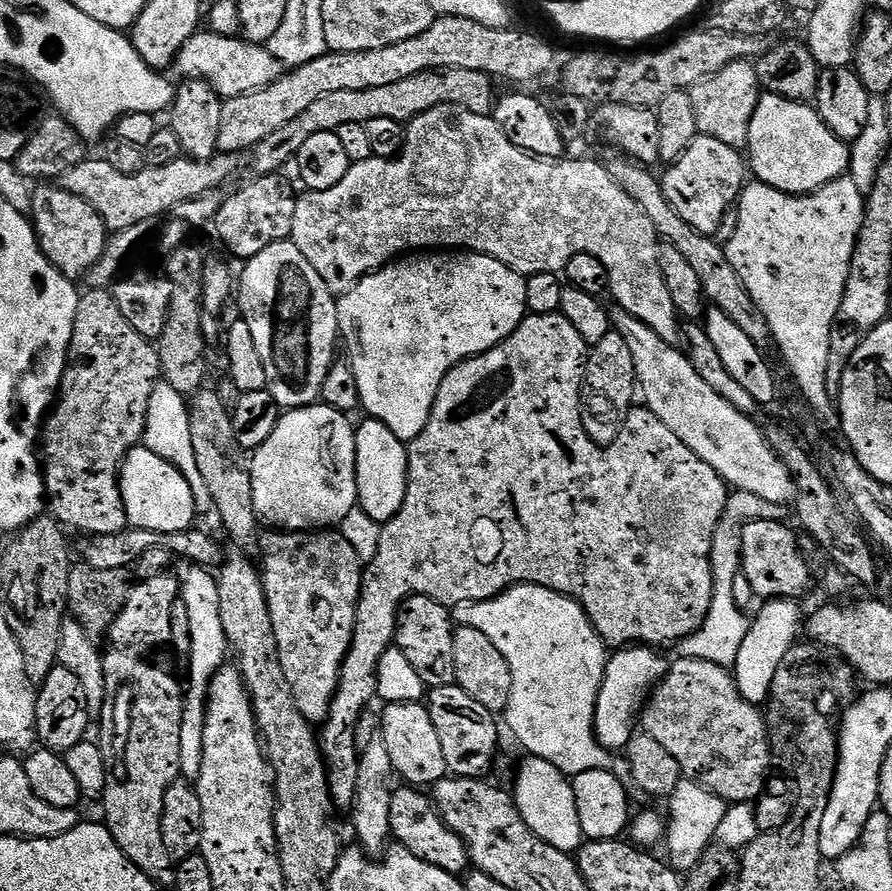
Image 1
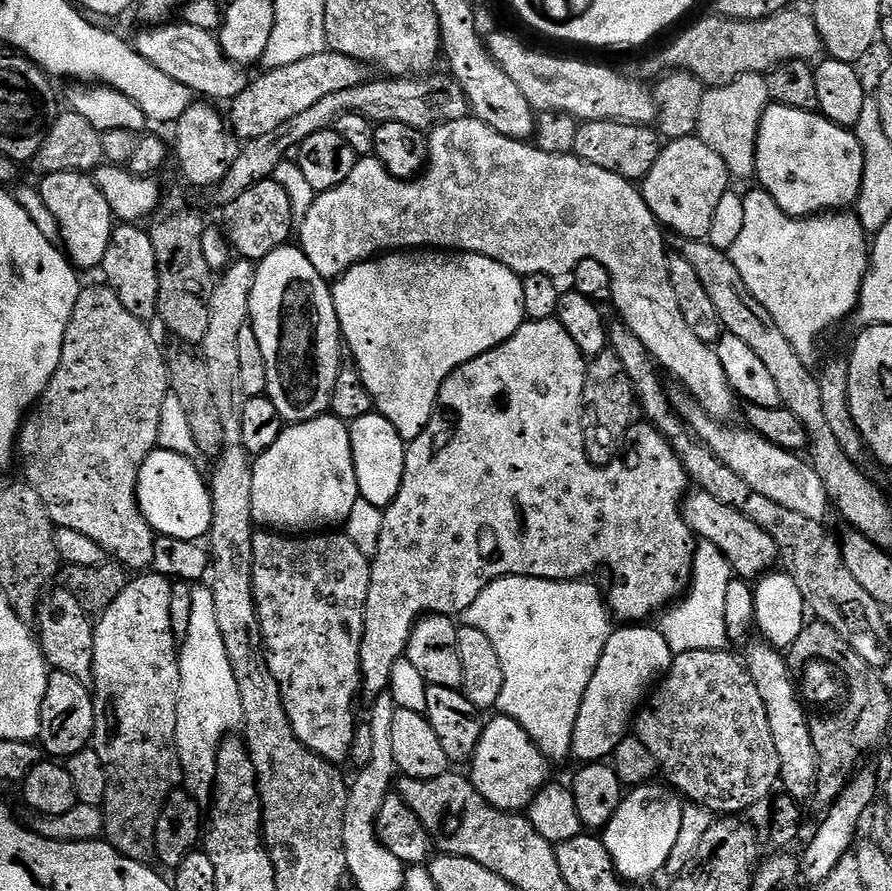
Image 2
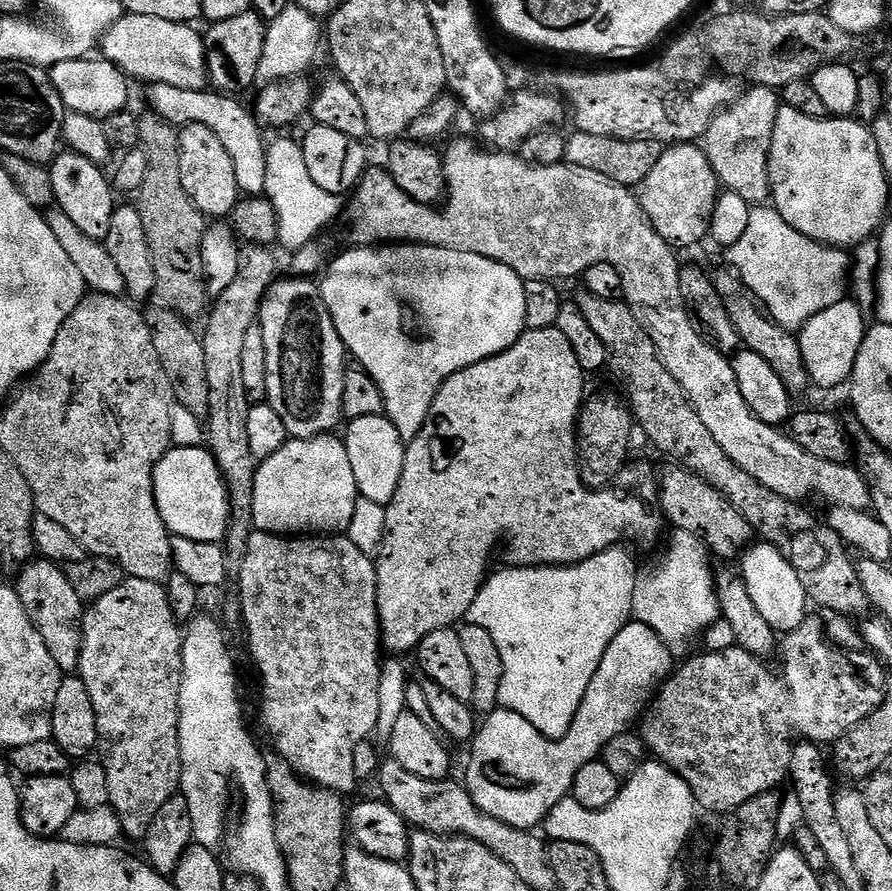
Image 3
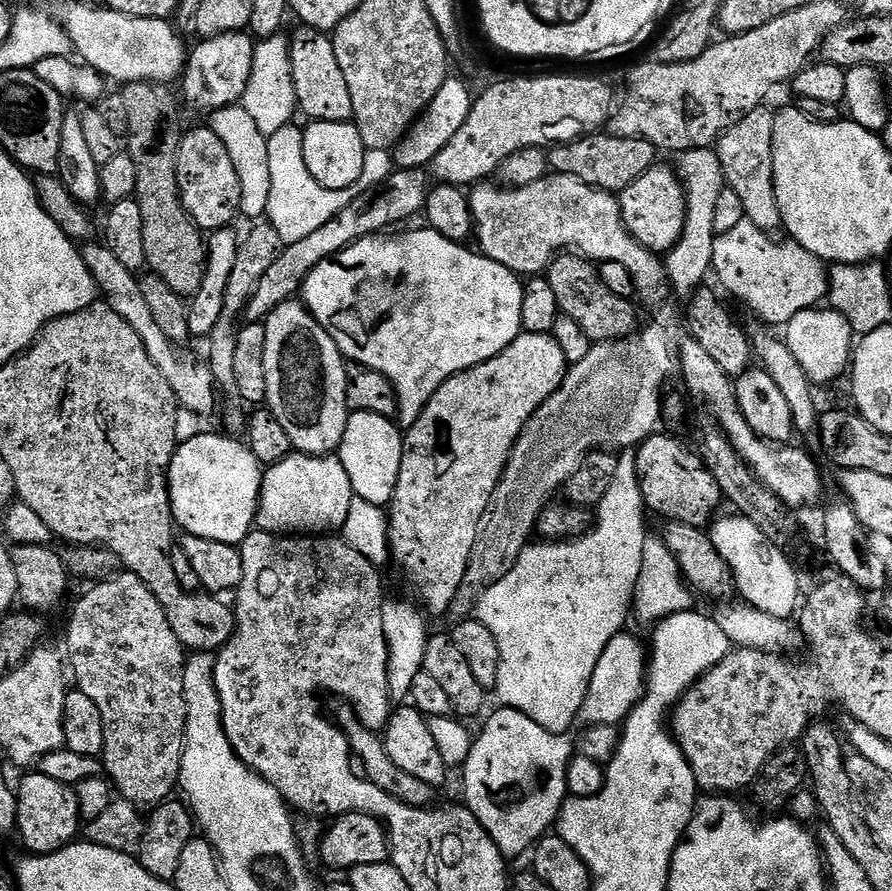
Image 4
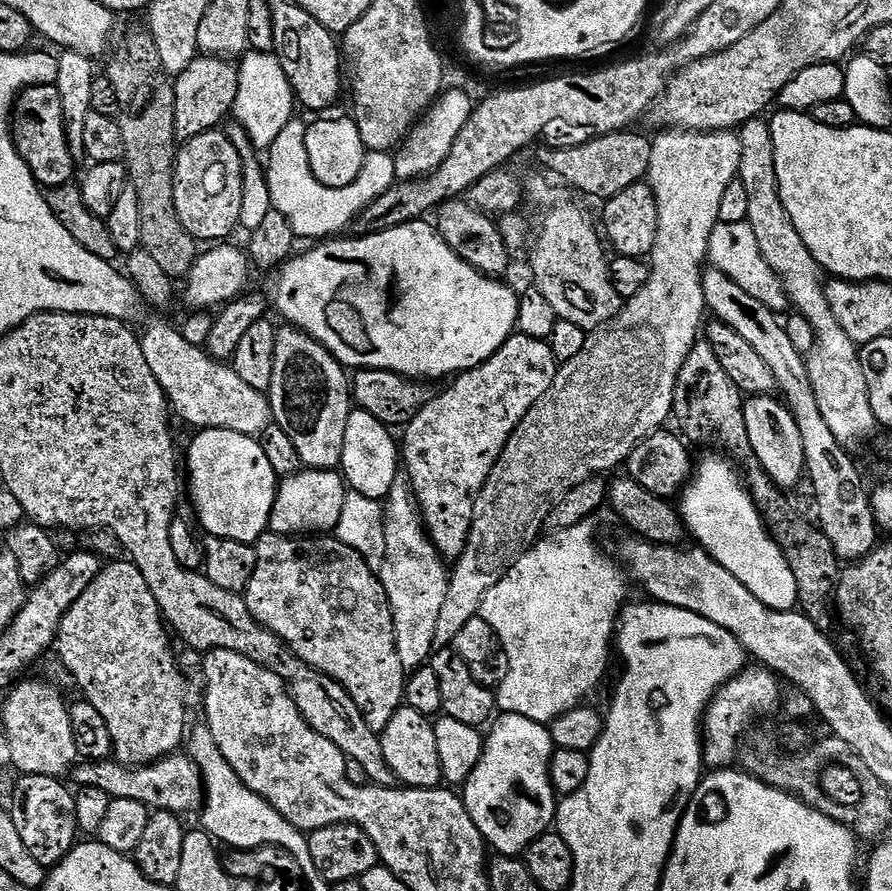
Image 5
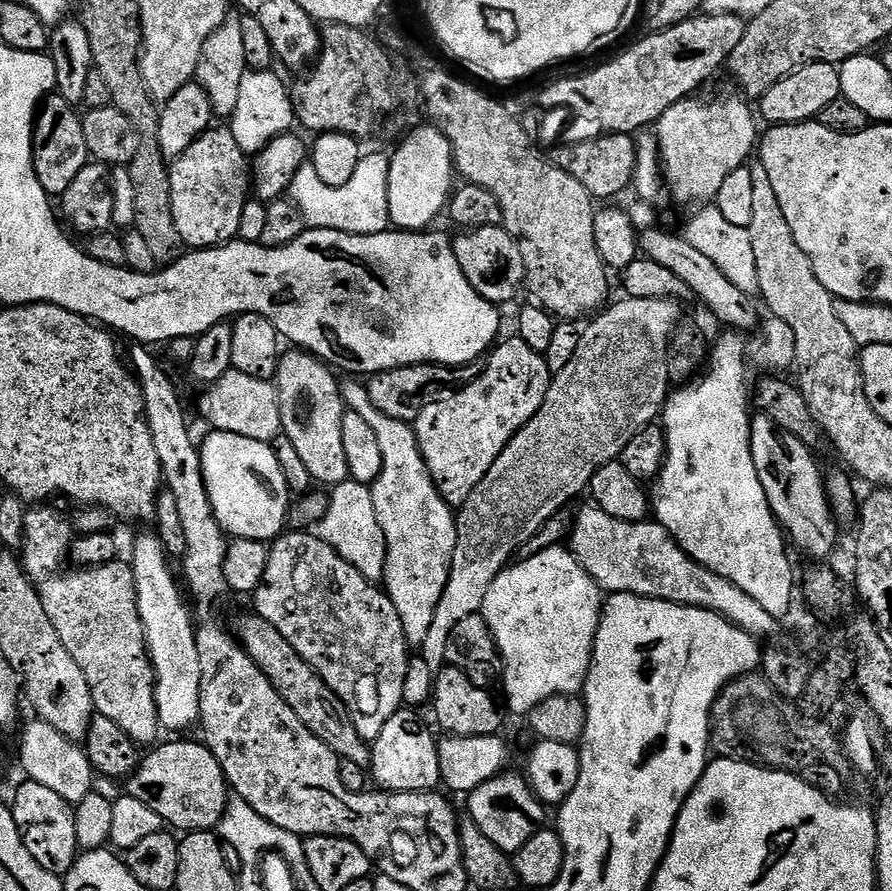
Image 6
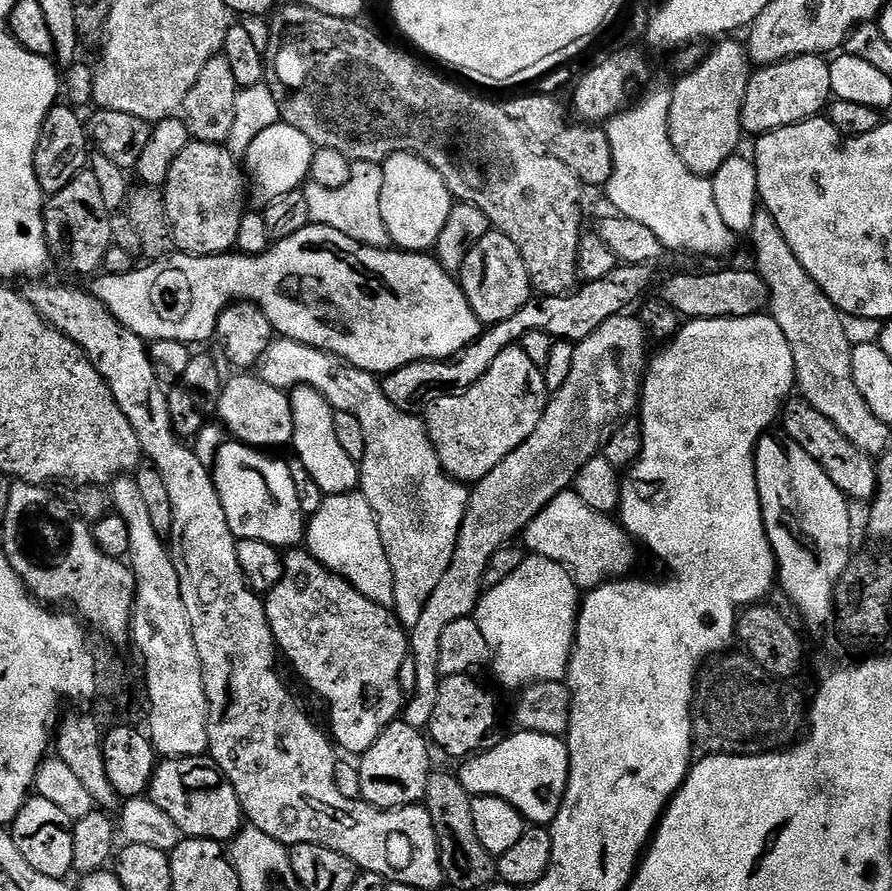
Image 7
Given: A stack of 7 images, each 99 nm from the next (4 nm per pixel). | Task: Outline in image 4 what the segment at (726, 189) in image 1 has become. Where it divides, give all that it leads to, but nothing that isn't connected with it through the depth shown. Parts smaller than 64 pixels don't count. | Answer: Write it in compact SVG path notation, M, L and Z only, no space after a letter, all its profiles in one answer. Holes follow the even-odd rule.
M654 166L638 178L638 182L630 182L626 190L619 193L620 213L624 219L626 230L643 248L657 254L667 254L682 238L682 230L686 226L686 210L688 199L684 193L684 183L671 167Z

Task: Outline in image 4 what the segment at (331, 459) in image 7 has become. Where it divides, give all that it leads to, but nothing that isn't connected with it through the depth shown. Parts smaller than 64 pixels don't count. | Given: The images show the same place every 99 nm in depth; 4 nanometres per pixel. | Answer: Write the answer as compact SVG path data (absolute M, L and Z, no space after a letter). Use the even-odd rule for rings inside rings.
M299 299L287 300L263 321L266 330L266 407L282 422L297 453L305 456L330 456L339 449L346 434L350 409L346 402L346 358L338 350L334 338L314 319Z

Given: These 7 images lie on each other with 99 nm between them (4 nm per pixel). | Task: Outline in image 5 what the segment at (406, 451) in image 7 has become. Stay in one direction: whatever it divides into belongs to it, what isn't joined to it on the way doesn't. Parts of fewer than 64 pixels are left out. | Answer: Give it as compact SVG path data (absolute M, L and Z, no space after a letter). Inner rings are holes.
M395 483L383 505L386 554L378 570L384 587L382 596L390 602L394 618L394 638L402 666L405 670L422 668L431 661L432 653L437 647L434 629L438 626L442 602L446 602L450 568L428 537L424 517L420 515L420 509L417 508L407 483Z

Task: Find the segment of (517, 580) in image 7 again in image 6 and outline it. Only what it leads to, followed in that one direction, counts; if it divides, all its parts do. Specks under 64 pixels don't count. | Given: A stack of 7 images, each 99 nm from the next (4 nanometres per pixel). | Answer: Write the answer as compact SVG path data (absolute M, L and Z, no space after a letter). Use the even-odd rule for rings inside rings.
M564 546L516 560L490 582L482 615L504 658L502 685L510 711L527 714L546 698L583 693L601 607L600 587Z

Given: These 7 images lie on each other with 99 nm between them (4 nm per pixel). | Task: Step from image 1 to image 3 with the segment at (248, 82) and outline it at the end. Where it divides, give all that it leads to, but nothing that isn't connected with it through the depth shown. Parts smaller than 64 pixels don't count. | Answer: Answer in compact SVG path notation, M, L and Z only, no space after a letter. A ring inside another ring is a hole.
M126 14L104 33L102 56L119 66L133 81L145 80L148 86L165 84L182 90L201 90L209 83L208 63L204 57L203 35L195 30L191 24Z

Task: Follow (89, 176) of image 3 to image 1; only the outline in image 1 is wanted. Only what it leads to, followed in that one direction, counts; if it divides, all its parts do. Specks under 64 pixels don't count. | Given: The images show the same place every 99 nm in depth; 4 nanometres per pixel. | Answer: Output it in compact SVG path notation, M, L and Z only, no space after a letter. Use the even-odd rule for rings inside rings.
M40 186L33 191L30 219L36 229L36 241L40 243L42 254L46 254L50 263L73 282L79 281L79 276L80 279L87 277L94 262L102 258L108 244L110 233L98 210L94 210L94 206L78 194L70 194L59 186Z

